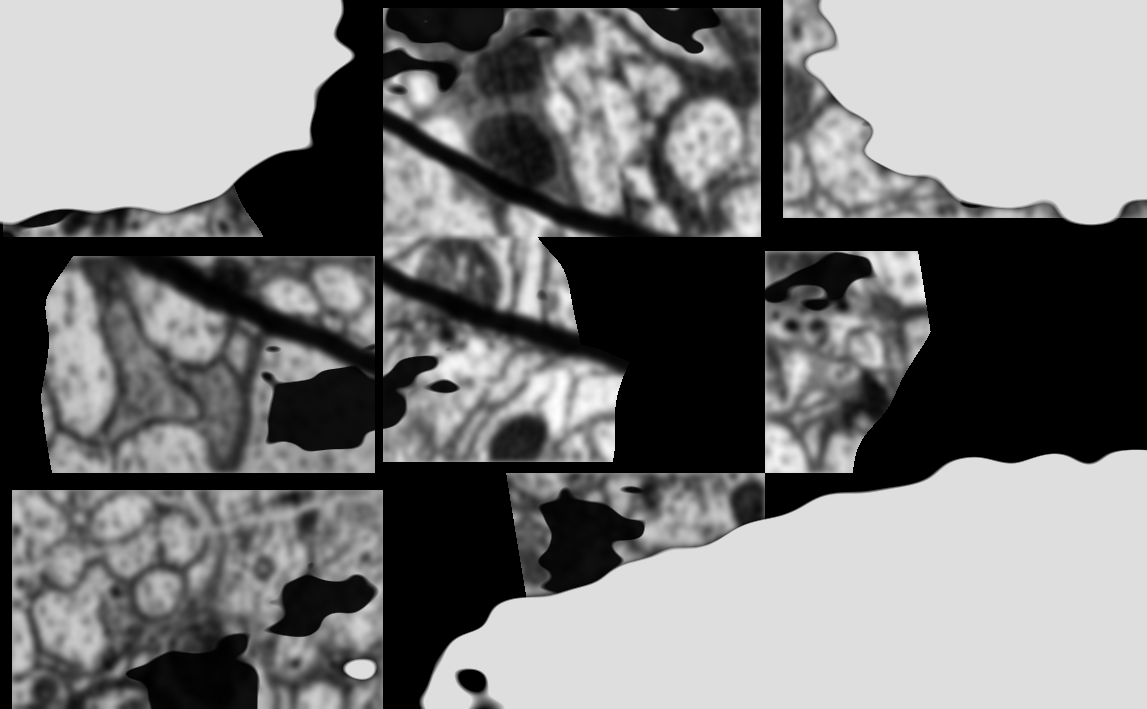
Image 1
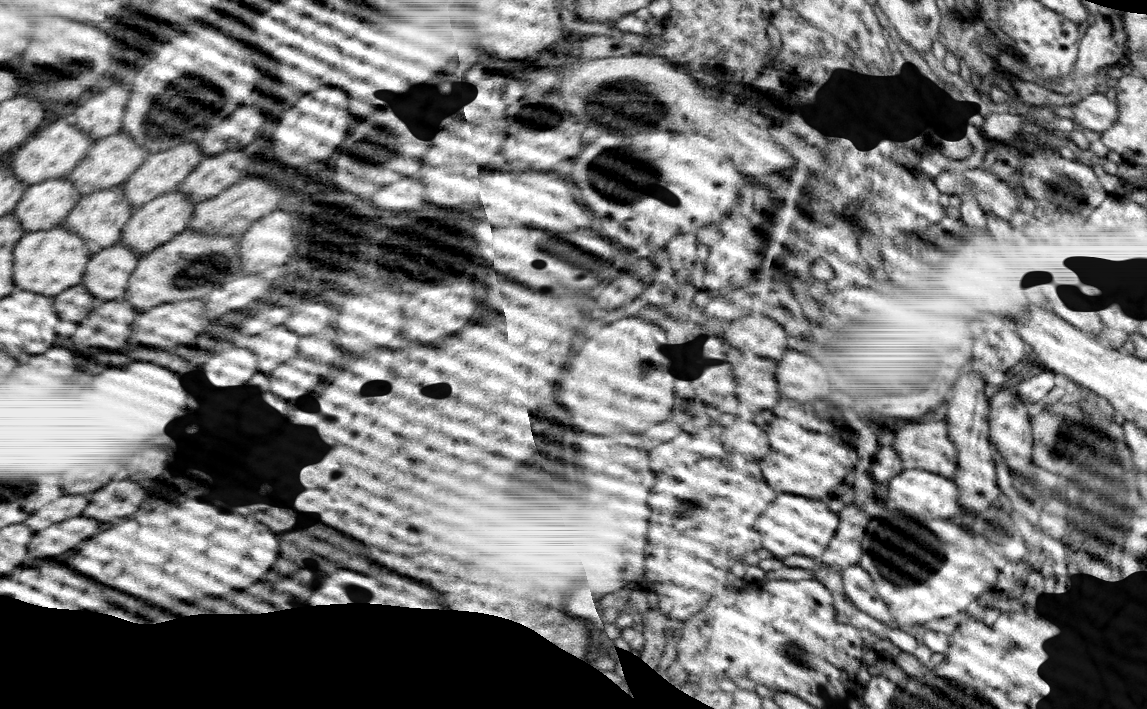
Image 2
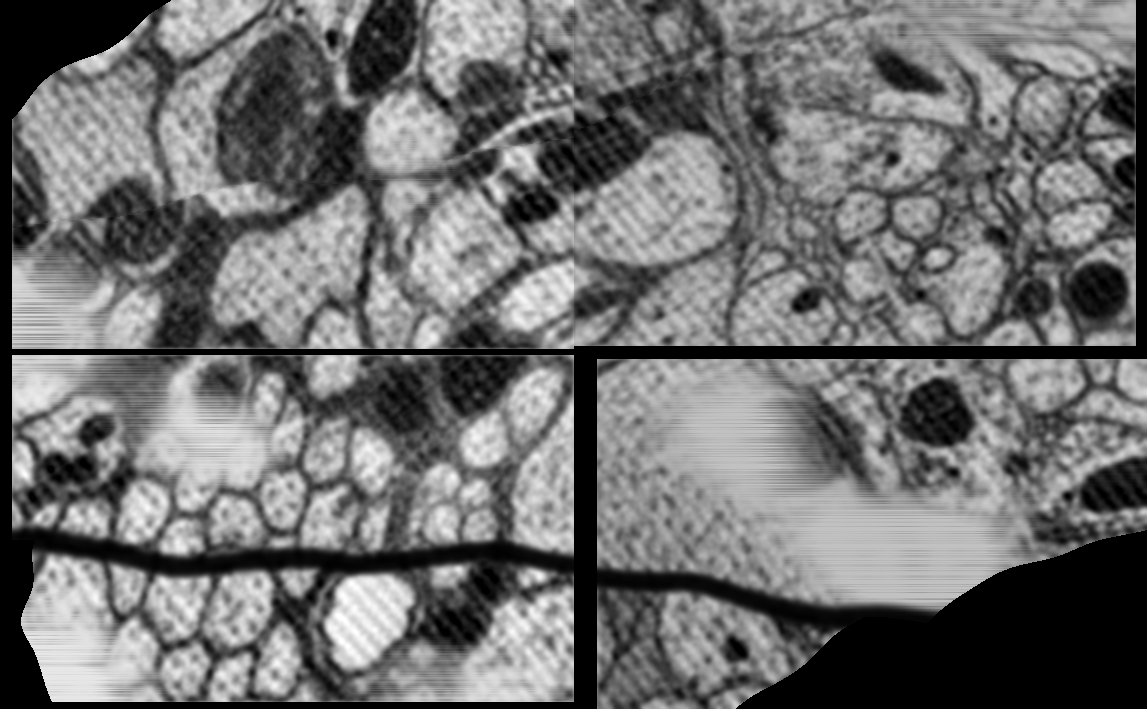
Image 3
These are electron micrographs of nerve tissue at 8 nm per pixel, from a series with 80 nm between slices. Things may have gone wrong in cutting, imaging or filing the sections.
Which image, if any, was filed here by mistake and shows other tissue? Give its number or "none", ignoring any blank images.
none

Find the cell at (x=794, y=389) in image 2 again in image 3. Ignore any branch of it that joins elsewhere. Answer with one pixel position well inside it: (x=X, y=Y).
(x=916, y=216)

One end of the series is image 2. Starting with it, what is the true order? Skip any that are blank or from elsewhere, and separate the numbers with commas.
2, 1, 3

